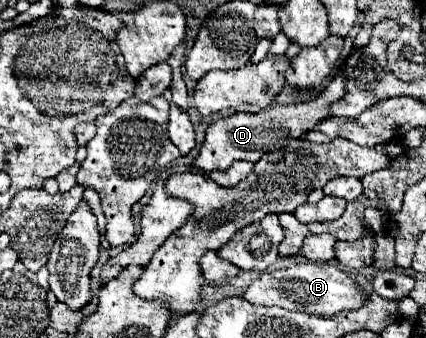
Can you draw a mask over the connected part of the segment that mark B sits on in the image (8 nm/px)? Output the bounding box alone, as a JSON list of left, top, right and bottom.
[244,261,366,315]

